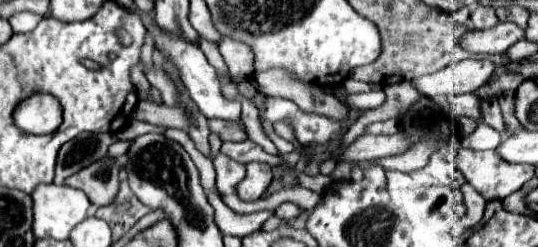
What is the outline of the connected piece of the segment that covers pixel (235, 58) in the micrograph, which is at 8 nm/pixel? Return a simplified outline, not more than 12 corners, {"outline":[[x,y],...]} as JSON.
{"outline":[[223,37],[219,51],[235,83],[251,77],[247,45]]}

